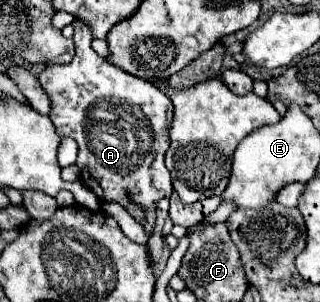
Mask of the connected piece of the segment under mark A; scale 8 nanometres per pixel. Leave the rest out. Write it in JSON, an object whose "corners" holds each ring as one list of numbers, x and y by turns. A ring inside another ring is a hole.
{"corners":[[74,20,72,24,76,44,74,60,64,66,50,66,38,74,38,80,52,104,50,118,60,136,70,136,78,142,76,166,80,168,82,182,100,200,118,202,120,206,124,206,126,212,144,226,146,234,152,236,156,224,156,202,160,198,170,198,170,194,174,192,170,172,164,166,164,154,168,150,168,130,172,124,172,102,154,84,140,80,132,74,126,74,120,68,106,62,104,58,100,58,90,46,92,42,90,28,78,20]]}

